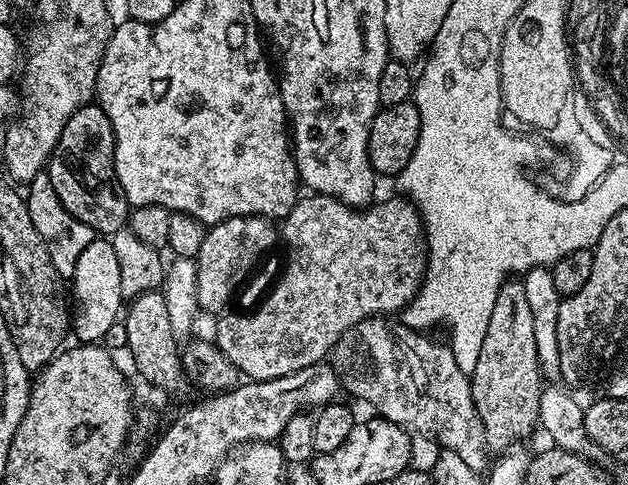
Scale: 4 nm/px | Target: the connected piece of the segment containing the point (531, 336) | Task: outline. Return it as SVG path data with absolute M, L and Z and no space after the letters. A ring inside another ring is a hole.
M506 280L495 299L487 334L480 345L479 360L476 361L473 374L469 375L471 396L483 420L485 444L490 451L504 452L516 447L520 443L517 441L527 437L533 426L535 430L539 422L543 389L540 371L535 348L535 327L531 307L527 305L525 283L521 280Z

